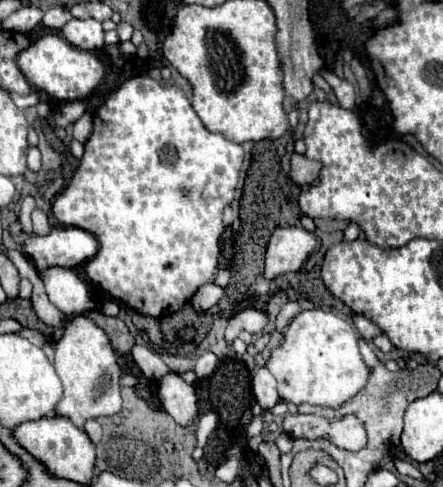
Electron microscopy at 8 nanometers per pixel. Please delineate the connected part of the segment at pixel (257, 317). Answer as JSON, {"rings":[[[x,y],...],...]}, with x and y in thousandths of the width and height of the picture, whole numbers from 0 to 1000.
{"rings":[[[553,634],[553,639],[544,639],[544,643],[535,643],[535,647],[526,647],[517,655],[508,692],[512,692],[512,700],[526,700],[540,688],[540,680],[549,680],[549,676],[562,680],[562,684],[571,684],[571,688],[594,684],[598,671],[603,671],[603,663],[607,663],[607,651],[594,639]]]}

